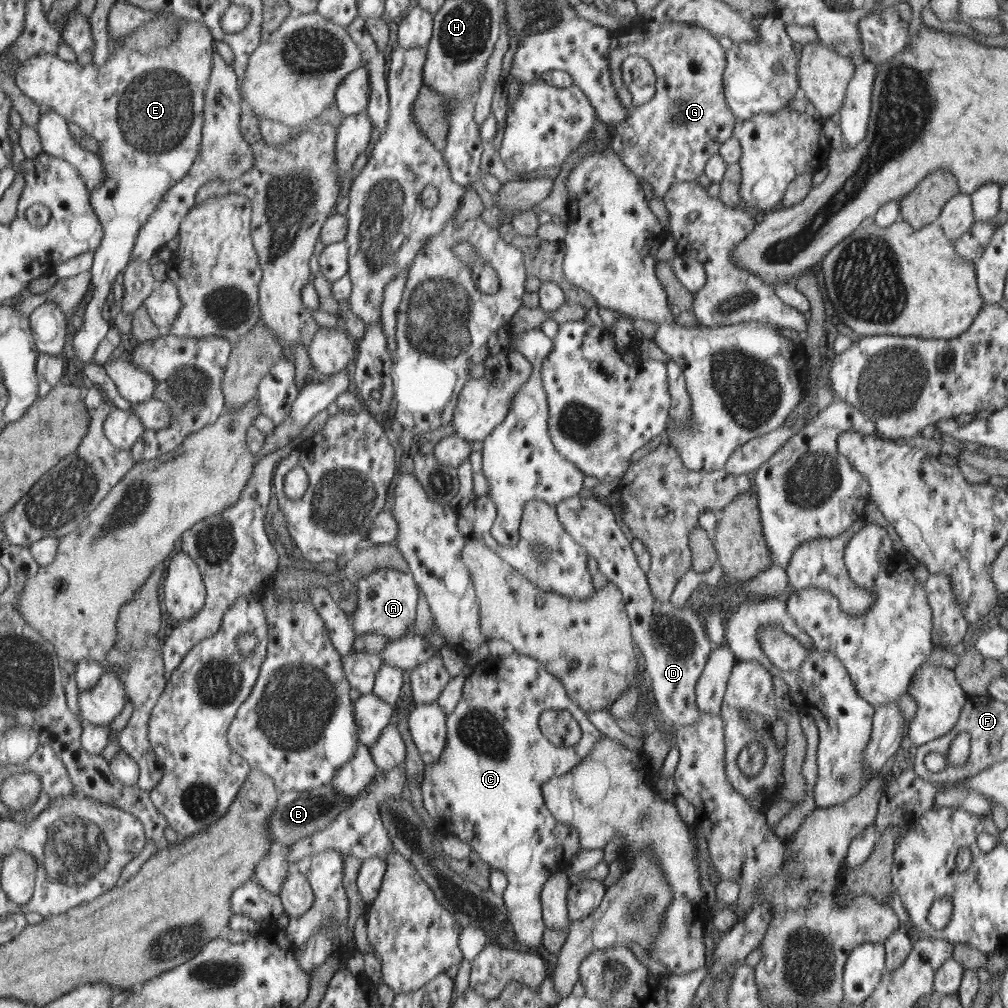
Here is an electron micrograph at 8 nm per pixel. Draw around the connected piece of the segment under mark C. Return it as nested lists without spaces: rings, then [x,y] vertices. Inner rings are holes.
[[[514,652],[510,654],[510,656],[506,656],[506,658],[489,656],[486,661],[478,663],[472,668],[470,675],[468,675],[464,681],[460,702],[458,702],[458,705],[453,709],[451,717],[448,718],[447,749],[444,750],[443,757],[440,758],[439,762],[425,764],[424,766],[424,781],[422,782],[422,788],[420,788],[422,791],[424,808],[427,810],[430,818],[434,820],[439,832],[444,835],[450,834],[457,836],[463,842],[466,842],[466,844],[471,847],[471,851],[484,861],[486,865],[491,868],[496,868],[496,870],[503,871],[503,873],[507,875],[507,887],[503,893],[504,902],[507,902],[508,907],[508,927],[512,927],[515,933],[514,937],[512,937],[514,938],[513,941],[517,942],[517,945],[521,945],[520,948],[526,952],[531,952],[534,948],[542,952],[542,936],[547,927],[543,918],[542,892],[544,885],[546,885],[548,880],[554,877],[555,874],[564,873],[568,866],[572,865],[574,856],[582,849],[579,831],[566,823],[561,823],[555,818],[555,815],[548,810],[546,799],[543,797],[543,786],[553,777],[560,777],[564,774],[571,773],[576,765],[584,761],[595,750],[601,738],[602,734],[600,734],[600,730],[588,720],[588,716],[586,716],[586,712],[584,712],[583,708],[578,707],[575,702],[572,702],[566,687],[560,682],[559,678],[556,678],[539,659]],[[547,709],[564,709],[570,711],[581,727],[583,735],[581,740],[572,746],[562,748],[549,742],[548,738],[544,737],[544,734],[542,734],[539,728],[540,716],[543,714],[543,711]]]

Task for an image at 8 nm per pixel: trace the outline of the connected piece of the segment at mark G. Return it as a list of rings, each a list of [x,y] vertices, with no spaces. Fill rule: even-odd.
[[[645,19],[640,24],[631,23],[626,34],[611,38],[610,66],[620,102],[630,113],[622,124],[606,125],[611,148],[640,181],[652,187],[653,196],[661,199],[672,185],[698,180],[706,172],[708,160],[719,154],[720,145],[732,136],[736,124],[724,98],[726,56],[720,42],[706,27],[694,22]],[[629,56],[644,58],[655,72],[654,96],[636,108],[630,90],[622,81],[622,62]]]

